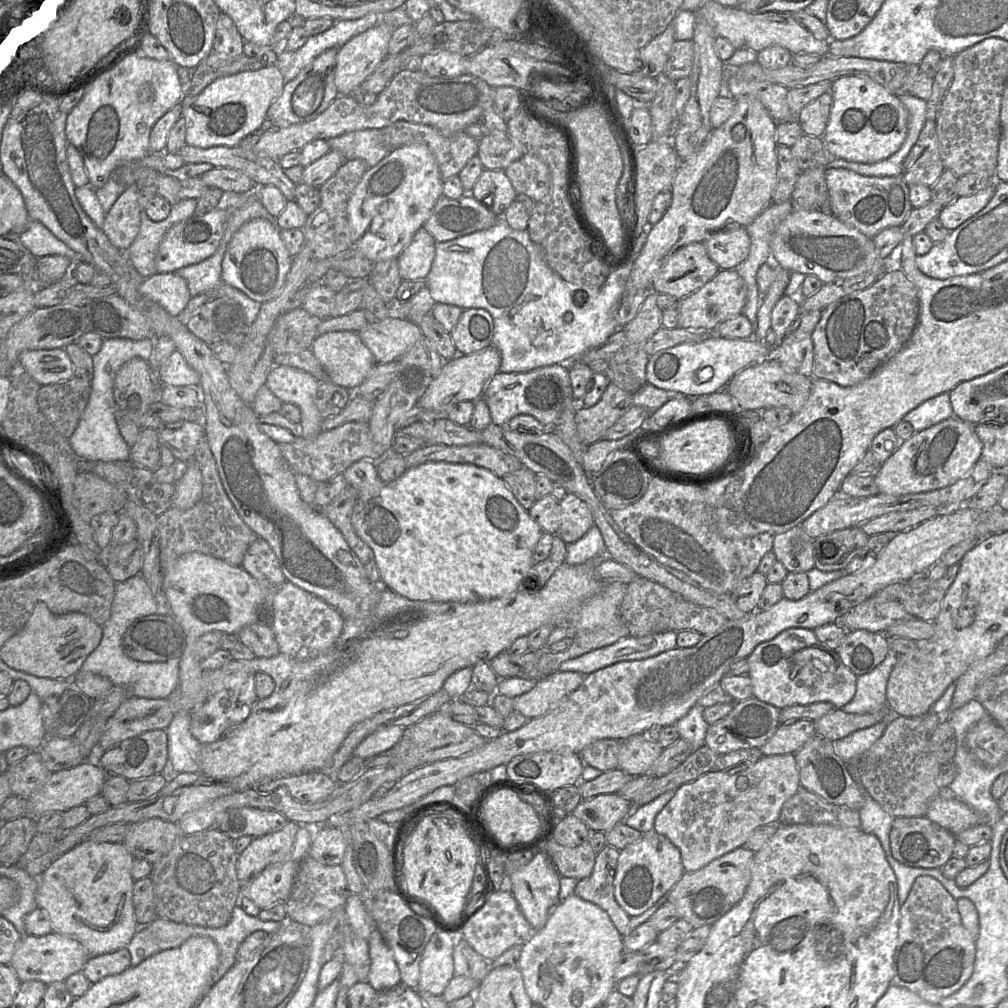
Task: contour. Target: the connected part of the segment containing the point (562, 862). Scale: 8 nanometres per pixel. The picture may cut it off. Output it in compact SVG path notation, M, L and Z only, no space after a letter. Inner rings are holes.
M552 838L542 850L546 852L560 876L577 880L592 873L597 856L589 840L576 847L567 847Z

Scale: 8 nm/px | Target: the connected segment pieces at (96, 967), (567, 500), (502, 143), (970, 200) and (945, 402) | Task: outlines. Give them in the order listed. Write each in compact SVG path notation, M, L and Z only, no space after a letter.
M127 948L112 953L89 957L82 972L88 981L97 983L108 976L117 975L131 967L131 956Z
M567 493L559 501L560 507L560 527L557 535L570 544L583 537L594 525L594 520L587 504L578 496Z
M489 134L479 141L478 156L487 170L505 170L524 155L522 147L508 134Z
M995 181L976 194L958 196L952 203L943 207L937 218L944 228L952 231L982 210L989 203L994 193Z
M950 393L930 398L908 412L903 420L910 423L915 432L923 431L953 416Z

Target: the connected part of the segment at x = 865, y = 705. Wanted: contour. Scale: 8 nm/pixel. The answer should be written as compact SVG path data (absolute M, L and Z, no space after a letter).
M890 651L885 659L871 672L857 676L854 698L841 709L845 713L876 713L887 707L886 688L898 654Z

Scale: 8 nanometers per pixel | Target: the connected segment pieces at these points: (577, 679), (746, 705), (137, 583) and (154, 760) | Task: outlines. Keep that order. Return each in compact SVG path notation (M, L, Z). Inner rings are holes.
M557 671L539 681L529 692L513 698L514 710L517 710L528 719L540 717L553 709L565 696L576 690L584 681L584 677L579 672Z
M754 697L735 702L731 712L716 723L709 725L705 745L718 755L727 754L739 749L761 748L780 726L780 710L771 704Z
M135 575L115 584L110 617L102 625L102 639L98 647L86 658L81 671L108 678L113 686L125 687L131 696L146 699L168 699L179 685L180 659L165 662L139 662L125 655L122 638L127 628L138 618L158 614L157 599L145 579Z
M157 729L128 738L106 750L94 759L107 773L124 777L129 781L161 774L168 765L168 738L165 730Z

